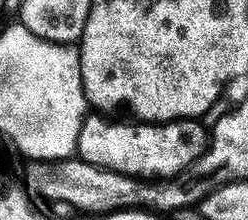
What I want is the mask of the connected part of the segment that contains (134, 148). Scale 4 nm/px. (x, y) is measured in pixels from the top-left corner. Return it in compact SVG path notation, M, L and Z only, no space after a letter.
M97 112L86 117L79 129L76 157L87 164L100 166L102 170L130 174L132 178L160 180L180 175L182 170L192 167L207 145L206 127L204 130L200 121L191 118L160 124L138 121L137 126L129 122L108 122L105 118L108 117Z

